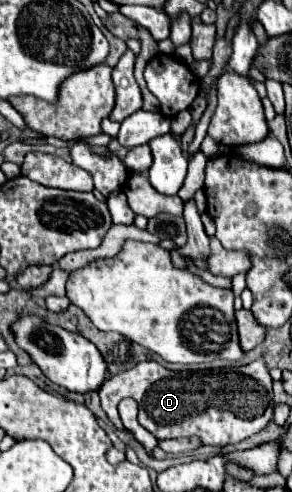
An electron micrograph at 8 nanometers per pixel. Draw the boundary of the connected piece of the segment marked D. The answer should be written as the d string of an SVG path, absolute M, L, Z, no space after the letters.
M264 358L236 368L214 368L200 372L172 372L158 362L138 362L134 368L114 374L100 386L102 410L118 428L118 402L122 398L134 398L138 402L140 424L158 440L198 436L204 444L236 444L256 432L260 432L274 412L272 402L272 378Z

